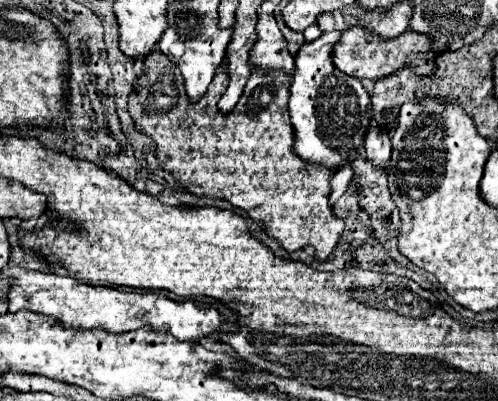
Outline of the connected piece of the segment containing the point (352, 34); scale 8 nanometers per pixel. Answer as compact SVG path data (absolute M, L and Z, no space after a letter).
M356 26L356 28L348 28L348 32L342 34L340 42L334 48L334 64L336 68L340 68L344 74L354 76L358 80L362 78L370 78L370 80L380 80L384 76L390 76L392 72L400 70L402 66L406 66L412 60L412 68L416 74L420 76L428 76L436 72L436 58L438 54L432 50L432 38L424 36L420 32L408 30L402 32L396 38L390 40L380 40L376 34L372 34L368 28Z

